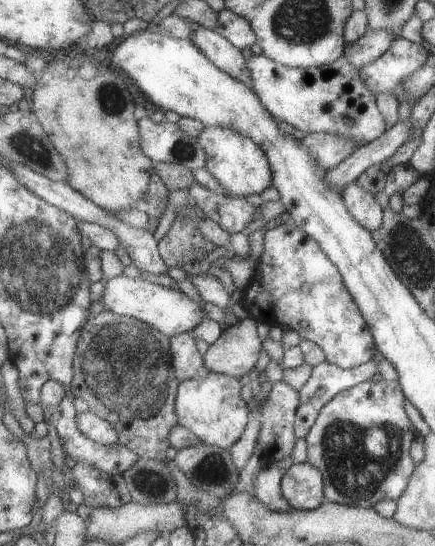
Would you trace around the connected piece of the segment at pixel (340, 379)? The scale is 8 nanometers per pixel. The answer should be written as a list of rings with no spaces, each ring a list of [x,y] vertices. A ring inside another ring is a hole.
[[[324,361],[311,367],[306,383],[297,391],[299,404],[295,411],[293,432],[303,438],[314,423],[318,410],[339,391],[369,380],[376,373],[376,363],[364,362],[358,367],[343,370]]]

